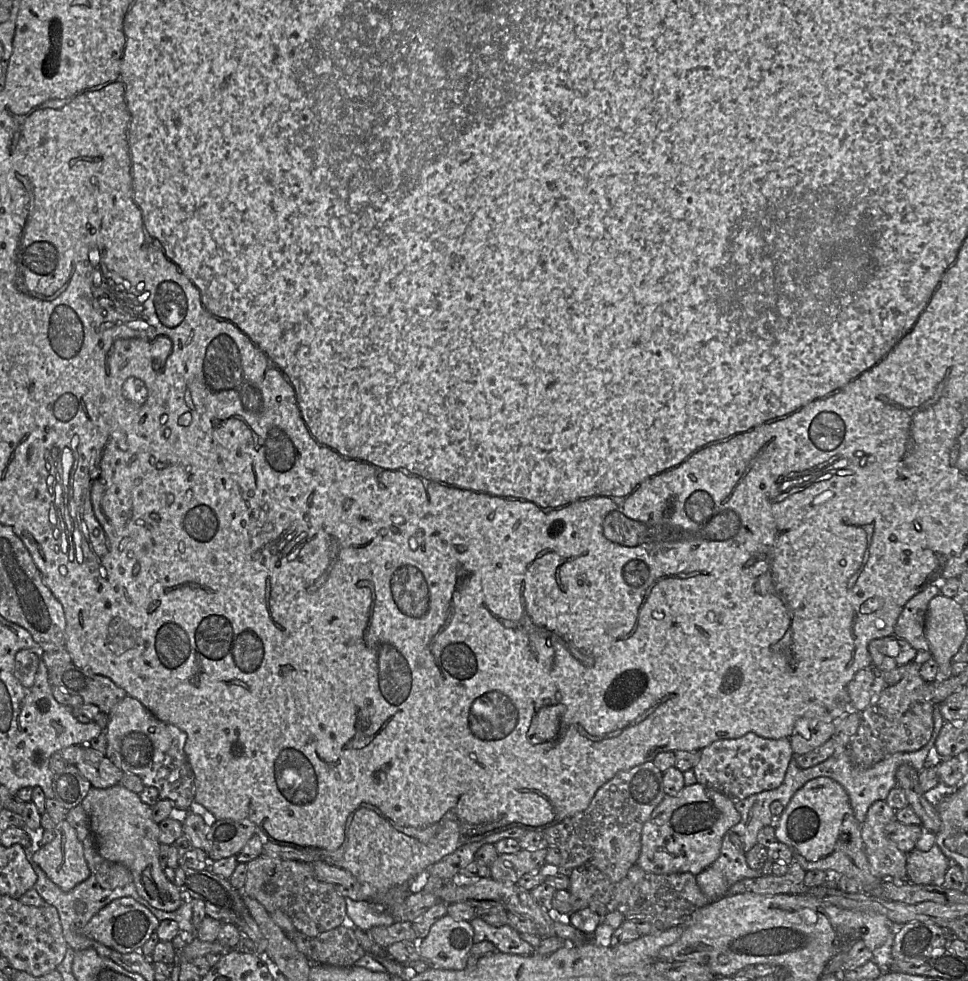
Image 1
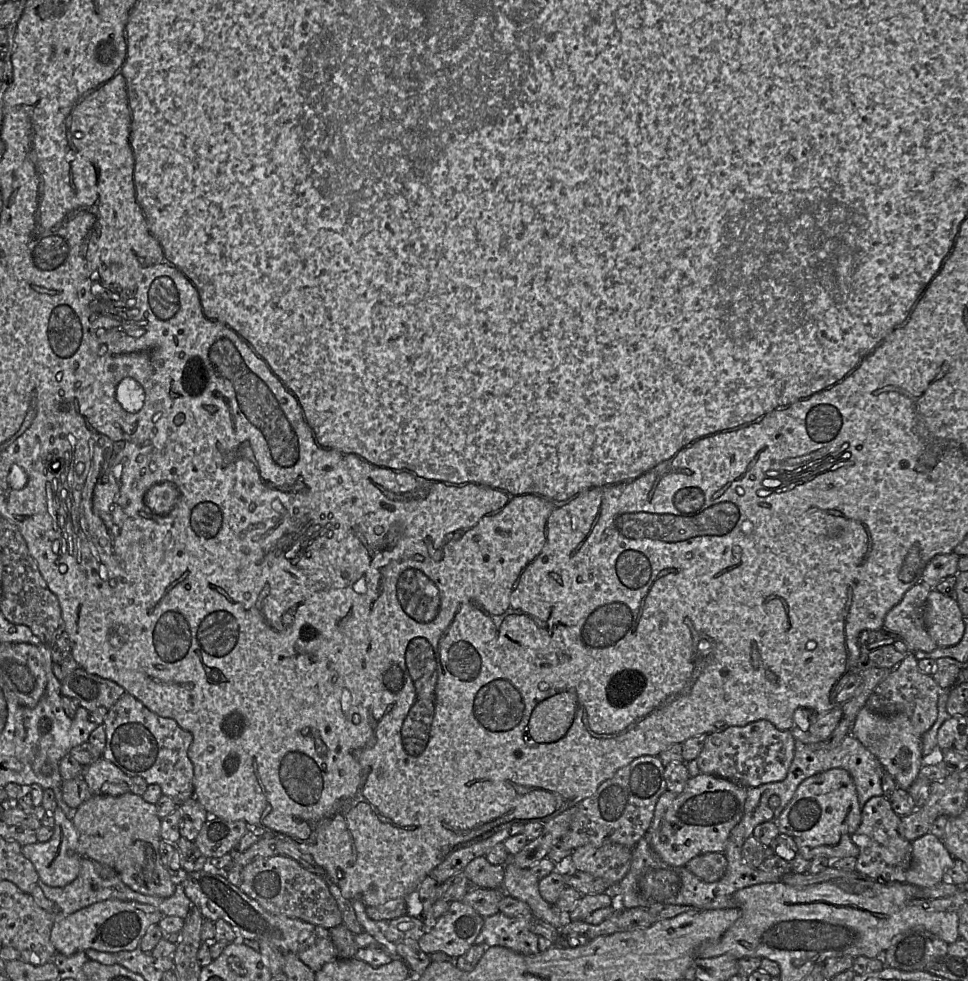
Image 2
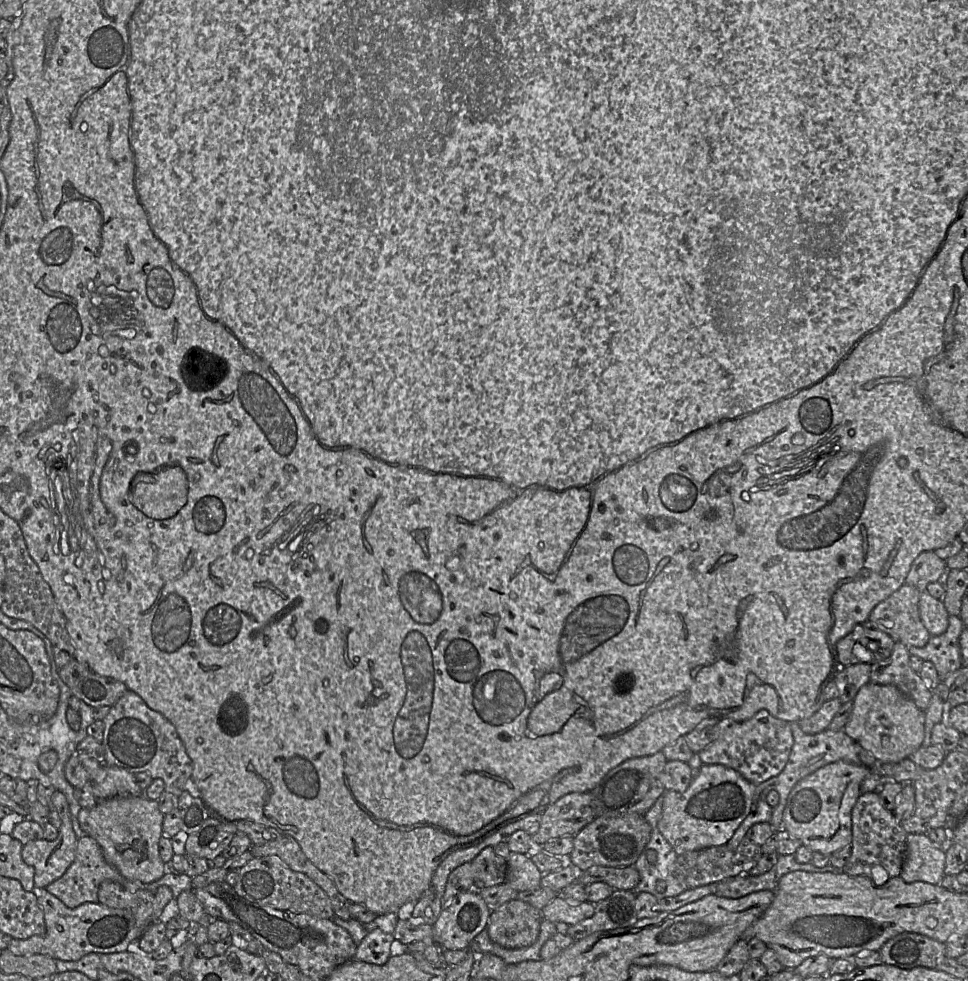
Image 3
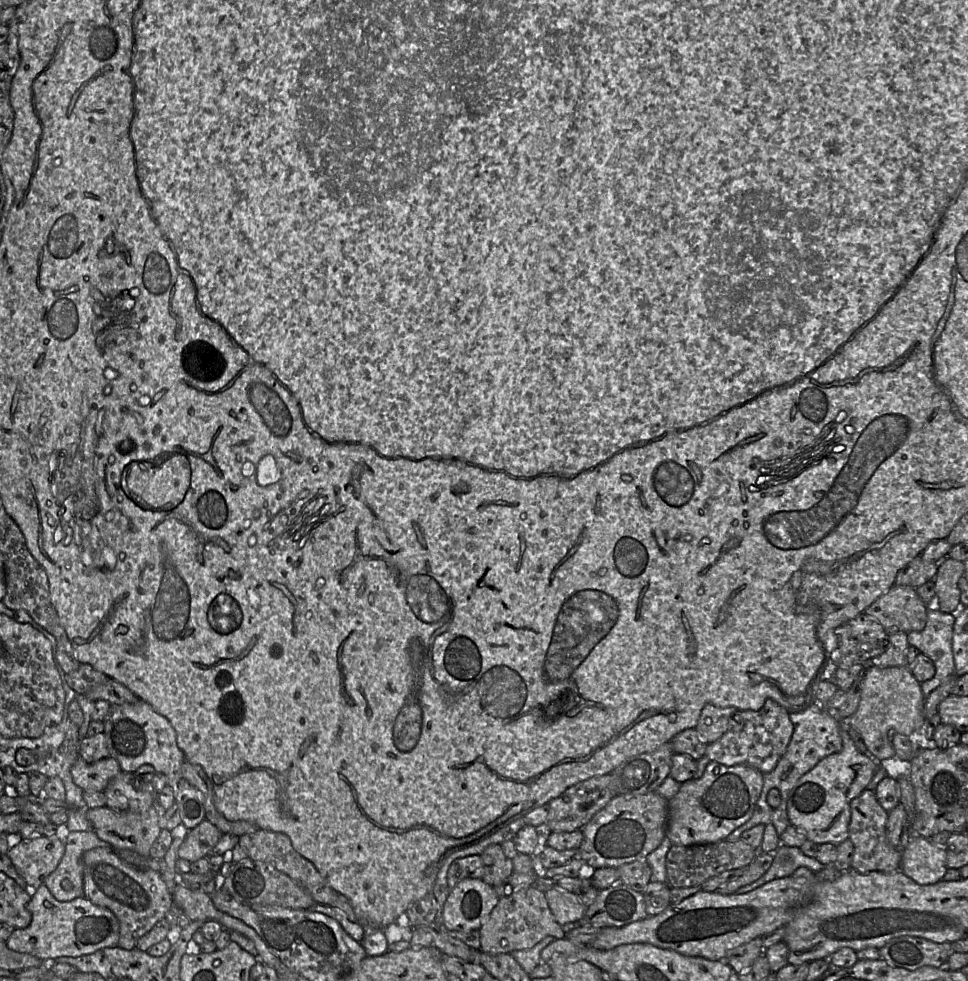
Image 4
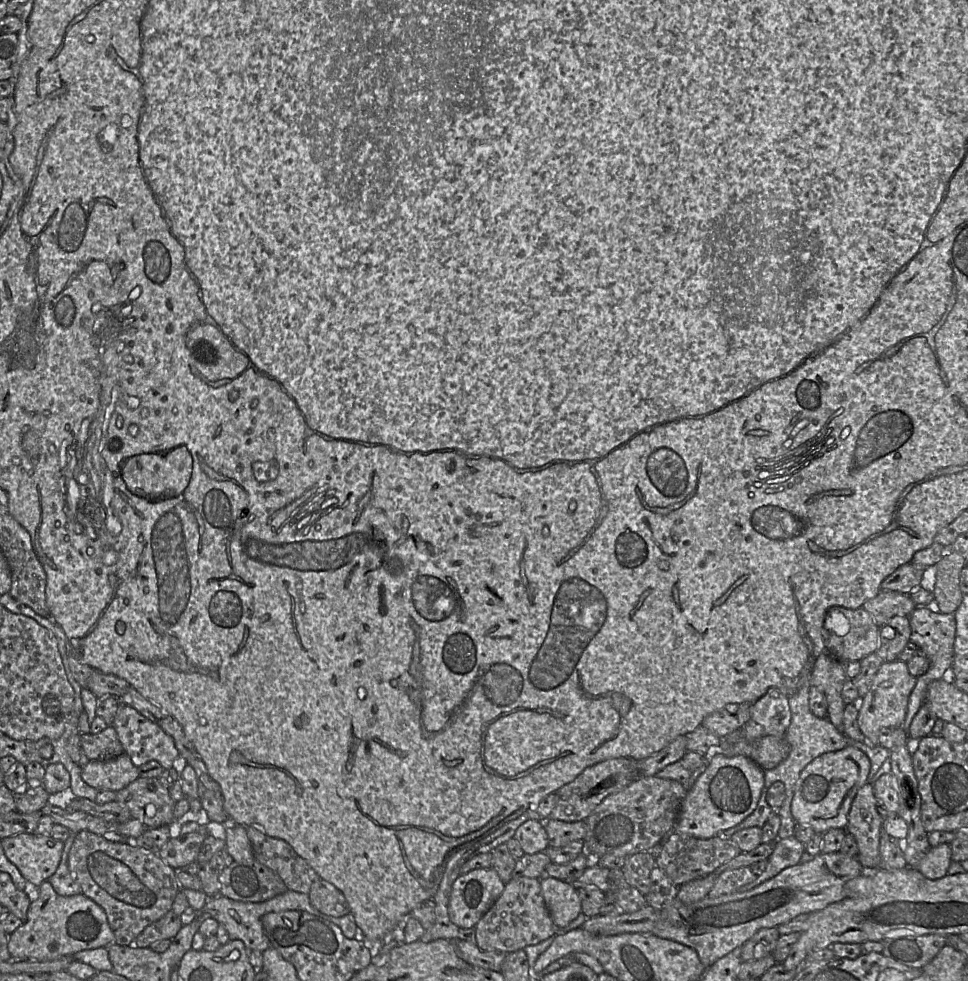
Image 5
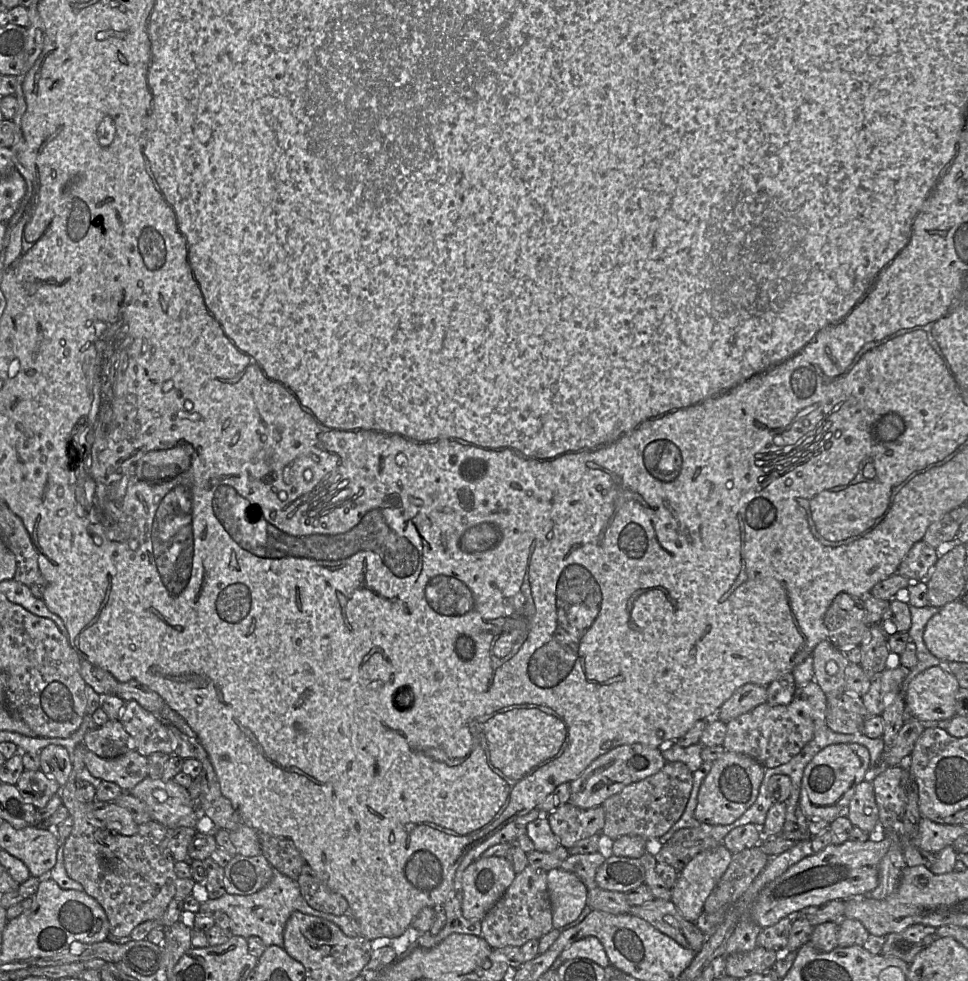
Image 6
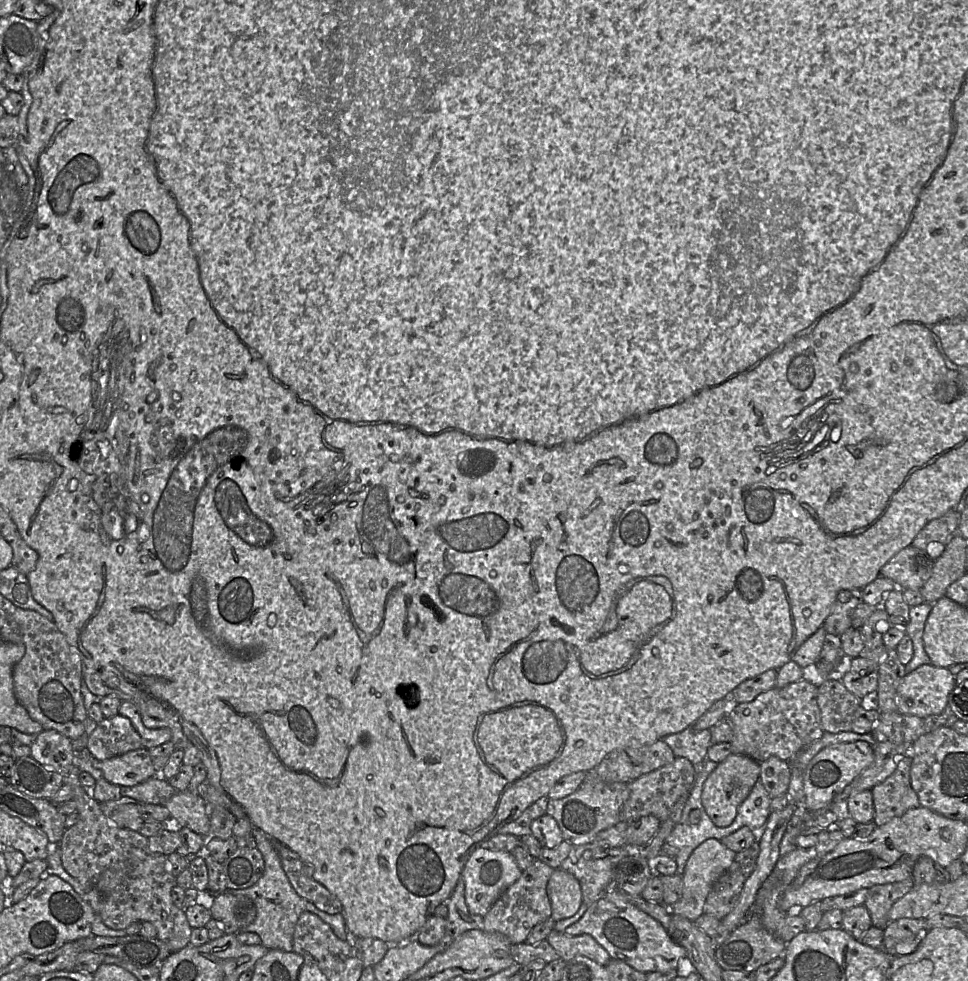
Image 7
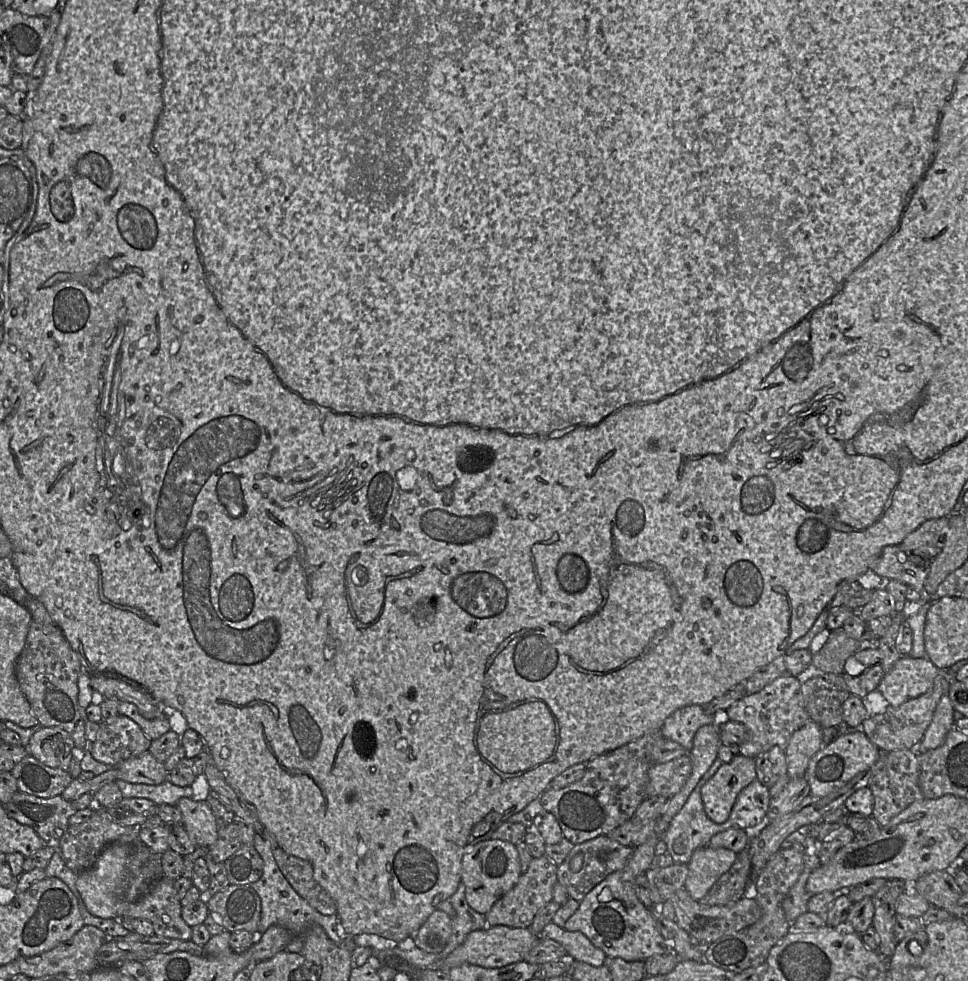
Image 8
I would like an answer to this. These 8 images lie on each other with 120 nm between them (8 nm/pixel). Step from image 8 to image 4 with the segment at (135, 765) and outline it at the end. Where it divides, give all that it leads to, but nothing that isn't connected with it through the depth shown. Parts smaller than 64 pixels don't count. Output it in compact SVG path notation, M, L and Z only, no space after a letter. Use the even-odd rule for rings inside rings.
M111 756L94 763L87 763L79 757L71 767L74 783L84 791L104 791L121 771L118 761Z

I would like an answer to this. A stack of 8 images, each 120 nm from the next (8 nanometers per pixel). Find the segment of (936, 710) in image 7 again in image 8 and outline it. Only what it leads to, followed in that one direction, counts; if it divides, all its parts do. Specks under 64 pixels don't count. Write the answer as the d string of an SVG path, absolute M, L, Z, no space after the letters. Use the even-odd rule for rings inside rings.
M901 656L893 667L884 673L877 690L882 693L889 705L899 706L926 693L934 683L939 669L927 658Z

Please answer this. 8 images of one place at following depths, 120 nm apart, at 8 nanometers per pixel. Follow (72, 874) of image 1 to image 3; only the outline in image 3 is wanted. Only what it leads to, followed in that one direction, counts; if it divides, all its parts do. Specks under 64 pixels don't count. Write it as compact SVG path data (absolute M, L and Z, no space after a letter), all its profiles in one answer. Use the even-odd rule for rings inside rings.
M55 790L51 797L50 807L57 811L61 819L61 826L58 829L56 839L30 841L23 845L21 851L23 861L34 869L35 888L45 888L53 881L60 878L75 859L78 837L72 827L69 804L65 795L62 792Z

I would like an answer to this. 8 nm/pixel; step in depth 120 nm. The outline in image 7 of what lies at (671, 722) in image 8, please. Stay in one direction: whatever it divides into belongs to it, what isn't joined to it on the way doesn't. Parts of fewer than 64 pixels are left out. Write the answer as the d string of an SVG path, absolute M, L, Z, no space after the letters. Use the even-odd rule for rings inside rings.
M692 726L662 739L675 757L687 758L693 765L701 765L707 759L707 750L712 745L710 729L696 731Z

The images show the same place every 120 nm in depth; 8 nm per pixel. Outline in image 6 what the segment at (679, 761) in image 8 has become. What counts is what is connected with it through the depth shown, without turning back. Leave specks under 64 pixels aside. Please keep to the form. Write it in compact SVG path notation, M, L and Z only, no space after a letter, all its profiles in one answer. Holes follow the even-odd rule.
M666 762L657 773L627 785L617 794L610 796L601 805L605 812L605 824L601 831L601 837L606 842L612 842L621 836L640 836L646 841L658 839L664 835L675 822L679 820L685 811L693 786L693 773L683 762Z

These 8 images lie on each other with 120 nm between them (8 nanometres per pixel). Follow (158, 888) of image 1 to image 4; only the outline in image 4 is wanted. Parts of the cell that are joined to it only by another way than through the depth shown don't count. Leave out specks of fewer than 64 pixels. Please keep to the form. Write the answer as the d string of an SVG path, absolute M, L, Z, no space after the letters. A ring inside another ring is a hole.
M157 804L143 813L116 811L105 805L104 807L89 809L87 818L91 822L93 831L97 836L101 840L110 843L114 850L129 849L144 857L150 857L151 847L161 831L161 812Z

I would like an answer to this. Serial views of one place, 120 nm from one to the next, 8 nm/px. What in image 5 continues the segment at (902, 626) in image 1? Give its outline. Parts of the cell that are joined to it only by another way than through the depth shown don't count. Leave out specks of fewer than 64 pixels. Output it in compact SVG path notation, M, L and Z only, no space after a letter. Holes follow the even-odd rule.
M881 590L877 596L866 601L862 608L873 617L877 626L883 626L895 616L907 616L916 608L909 594Z

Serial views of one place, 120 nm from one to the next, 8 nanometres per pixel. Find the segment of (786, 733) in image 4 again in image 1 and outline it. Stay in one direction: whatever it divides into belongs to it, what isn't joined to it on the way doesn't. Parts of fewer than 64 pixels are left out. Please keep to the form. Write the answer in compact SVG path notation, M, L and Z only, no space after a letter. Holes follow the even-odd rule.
M749 732L738 738L720 739L704 747L693 770L697 782L702 785L718 790L731 799L743 799L780 786L793 755L788 738L764 738Z

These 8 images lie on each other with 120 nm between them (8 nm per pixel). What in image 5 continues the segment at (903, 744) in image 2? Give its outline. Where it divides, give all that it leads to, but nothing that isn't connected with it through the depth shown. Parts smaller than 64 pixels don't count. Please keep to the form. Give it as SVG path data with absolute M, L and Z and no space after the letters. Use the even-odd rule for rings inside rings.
M904 661L884 662L881 665L868 692L859 701L858 725L870 745L879 745L881 729L902 727L907 714L909 698L916 682L917 677L909 673Z

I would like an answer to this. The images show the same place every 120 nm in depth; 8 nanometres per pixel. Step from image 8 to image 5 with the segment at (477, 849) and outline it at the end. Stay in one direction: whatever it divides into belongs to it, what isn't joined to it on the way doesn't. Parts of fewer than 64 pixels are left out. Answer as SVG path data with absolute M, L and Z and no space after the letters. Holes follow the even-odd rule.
M492 868L460 875L452 886L448 914L456 926L474 928L502 894L505 884Z

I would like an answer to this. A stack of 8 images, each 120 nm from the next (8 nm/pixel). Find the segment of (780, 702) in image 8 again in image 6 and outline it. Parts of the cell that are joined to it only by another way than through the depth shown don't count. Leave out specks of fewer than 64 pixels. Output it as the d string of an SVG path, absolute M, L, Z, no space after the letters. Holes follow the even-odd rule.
M815 681L796 688L788 705L770 705L767 702L756 706L727 723L723 742L726 751L753 758L765 769L786 764L812 740L816 725L826 720L827 697Z

